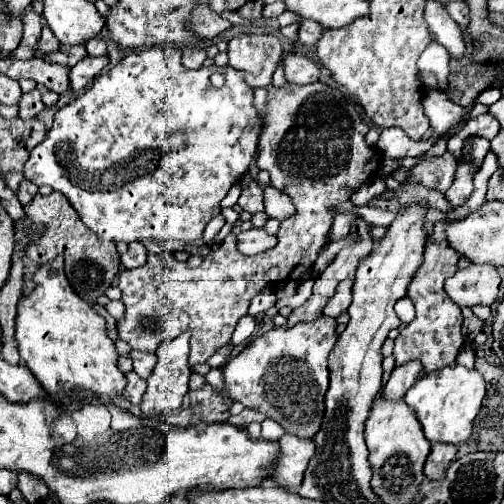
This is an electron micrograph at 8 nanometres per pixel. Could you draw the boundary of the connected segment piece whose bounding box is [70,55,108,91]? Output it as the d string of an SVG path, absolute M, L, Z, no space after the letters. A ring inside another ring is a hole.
M84 57L80 63L76 63L72 69L70 69L70 89L72 91L82 91L84 87L88 87L88 83L106 67L108 63L108 57L98 57L98 59L92 59L92 57Z

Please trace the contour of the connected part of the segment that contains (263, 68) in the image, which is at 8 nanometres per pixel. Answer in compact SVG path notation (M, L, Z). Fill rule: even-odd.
M236 35L228 43L228 65L244 71L252 89L270 87L282 57L284 47L276 35Z

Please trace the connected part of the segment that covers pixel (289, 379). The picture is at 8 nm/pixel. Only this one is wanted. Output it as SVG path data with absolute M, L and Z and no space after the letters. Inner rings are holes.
M320 317L290 329L274 327L224 365L228 395L244 407L258 409L280 423L286 433L314 439L324 419L324 395L328 389L328 355L336 345L336 319Z

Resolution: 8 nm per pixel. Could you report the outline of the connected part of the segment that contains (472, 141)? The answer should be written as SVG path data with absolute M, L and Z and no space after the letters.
M470 135L464 141L464 147L462 147L462 161L468 163L470 167L478 169L488 151L490 151L490 141L488 139L478 137L478 135Z

